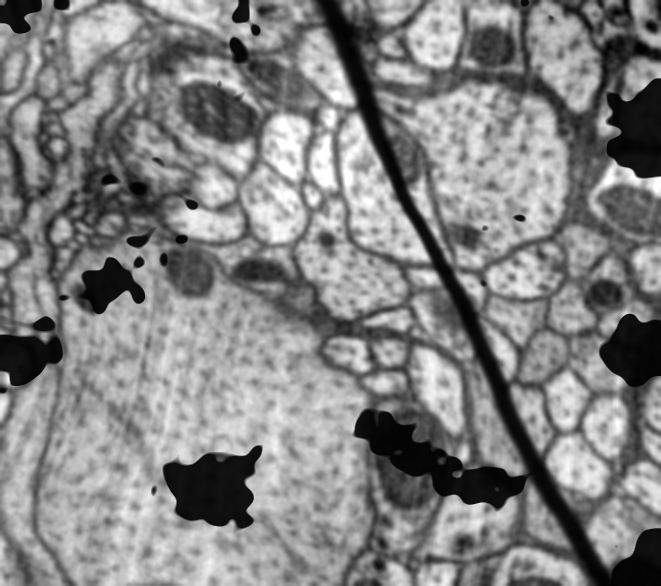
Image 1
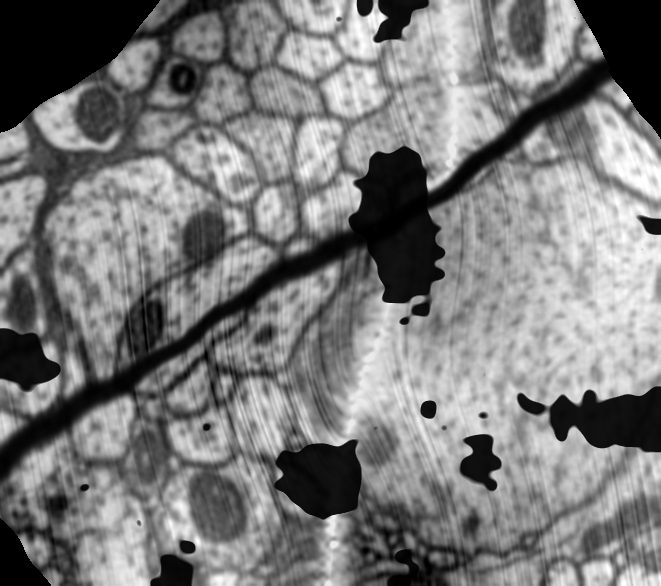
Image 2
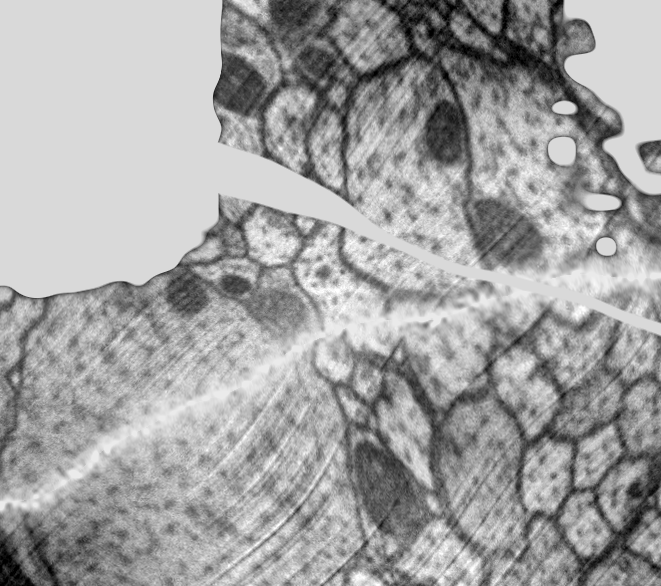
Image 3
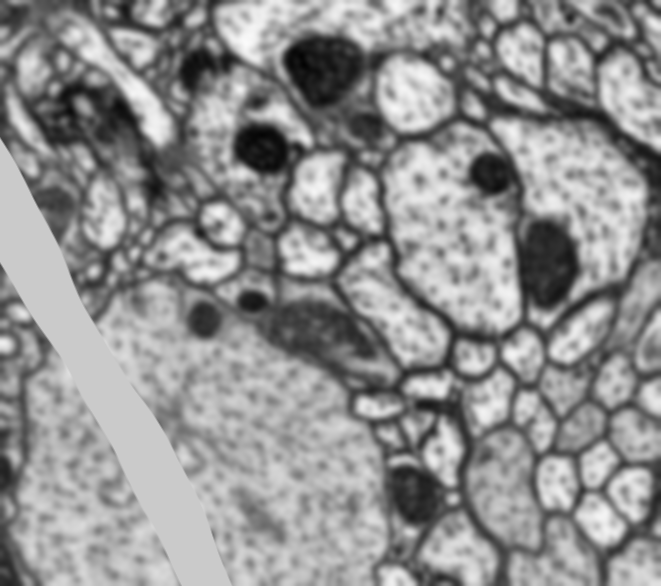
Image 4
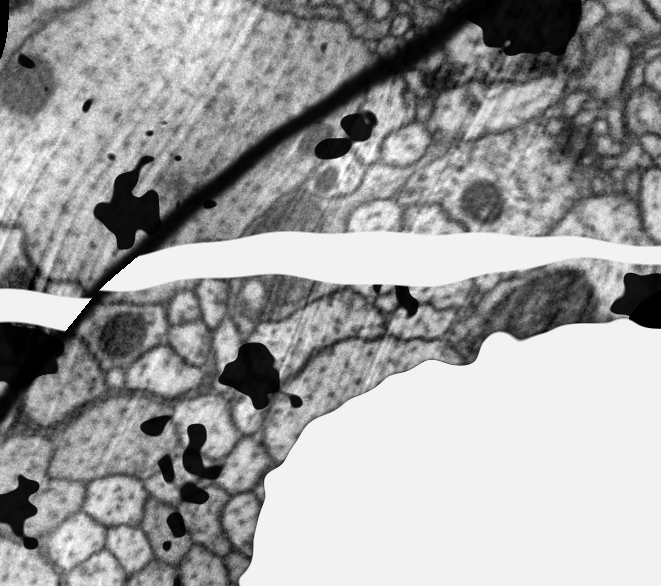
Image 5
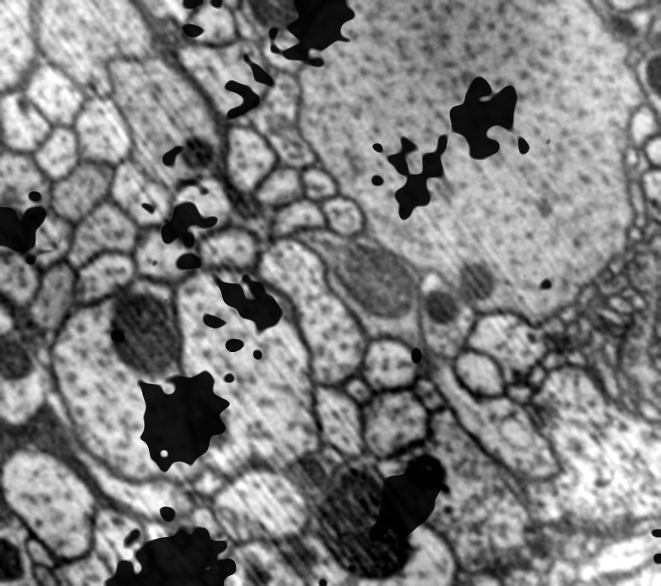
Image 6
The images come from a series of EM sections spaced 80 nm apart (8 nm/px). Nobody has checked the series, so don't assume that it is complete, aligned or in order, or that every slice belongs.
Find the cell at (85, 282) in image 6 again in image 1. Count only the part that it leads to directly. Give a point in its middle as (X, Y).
(533, 273)

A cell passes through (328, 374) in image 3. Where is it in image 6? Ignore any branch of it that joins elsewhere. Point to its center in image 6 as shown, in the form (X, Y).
(343, 214)

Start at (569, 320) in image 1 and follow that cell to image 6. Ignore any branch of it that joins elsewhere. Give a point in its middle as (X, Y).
(48, 238)

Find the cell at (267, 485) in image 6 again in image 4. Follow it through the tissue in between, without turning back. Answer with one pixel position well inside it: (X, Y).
(414, 95)

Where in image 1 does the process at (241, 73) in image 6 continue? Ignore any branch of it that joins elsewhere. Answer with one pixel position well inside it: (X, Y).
(475, 521)

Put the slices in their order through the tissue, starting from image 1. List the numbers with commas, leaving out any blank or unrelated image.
1, 2, 3, 4, 5, 6

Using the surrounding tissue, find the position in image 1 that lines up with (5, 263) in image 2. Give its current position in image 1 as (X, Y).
(524, 47)

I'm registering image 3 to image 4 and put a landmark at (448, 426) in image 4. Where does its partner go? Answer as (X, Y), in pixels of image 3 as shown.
(398, 392)

